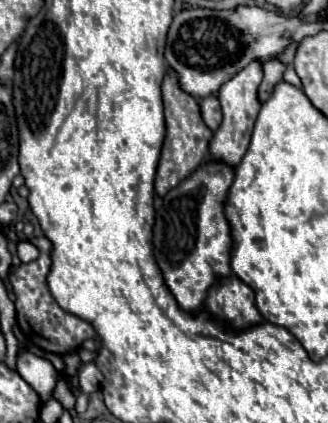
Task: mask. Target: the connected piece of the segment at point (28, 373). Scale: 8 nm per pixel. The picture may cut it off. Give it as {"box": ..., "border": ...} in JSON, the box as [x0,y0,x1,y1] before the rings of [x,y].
{"box":[17,351,59,407],"border":[[[19,351],[17,355],[17,373],[33,387],[39,395],[41,407],[53,397],[53,389],[59,377],[59,371],[45,357],[33,355],[29,351]]]}

